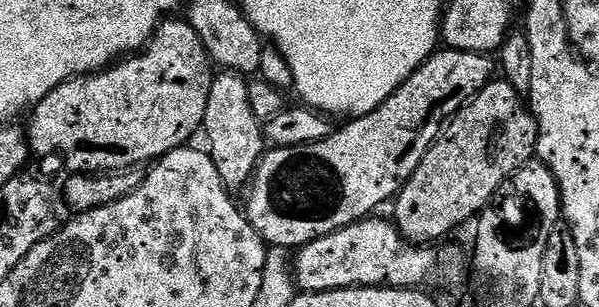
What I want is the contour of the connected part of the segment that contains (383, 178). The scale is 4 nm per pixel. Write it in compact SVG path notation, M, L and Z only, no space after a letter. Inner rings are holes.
M436 52L430 58L425 60L425 64L421 64L421 68L417 68L417 72L413 72L413 76L409 76L409 80L405 80L405 84L401 84L401 88L397 88L397 92L393 92L393 96L389 96L389 100L385 100L373 112L363 115L361 118L352 118L346 123L344 130L336 129L329 137L320 142L313 144L305 144L304 146L281 146L271 148L264 153L259 166L255 169L255 176L249 186L249 193L246 195L247 206L245 202L245 213L248 220L253 224L253 228L267 243L268 247L281 246L284 248L302 248L308 246L313 240L317 240L321 236L329 236L333 232L343 230L347 226L351 226L355 222L362 222L364 218L374 215L375 210L382 202L390 203L392 199L402 190L404 184L413 176L413 172L417 172L417 164L421 164L421 160L425 156L425 152L429 152L429 148L437 140L440 130L443 129L444 122L448 117L460 110L464 102L471 101L475 97L477 90L475 82L471 78L463 78L463 74L459 70L443 70L442 53Z

